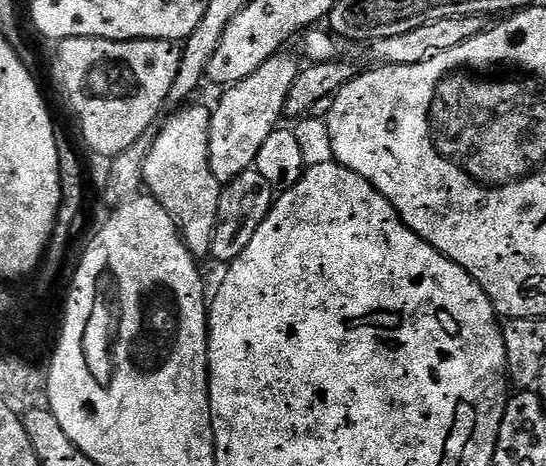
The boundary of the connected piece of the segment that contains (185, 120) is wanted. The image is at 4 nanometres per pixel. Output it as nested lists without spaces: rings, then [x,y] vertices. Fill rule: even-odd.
[[[190,103],[176,109],[174,116],[164,117],[165,125],[156,129],[153,145],[141,170],[148,195],[154,196],[171,214],[181,233],[181,240],[194,257],[209,256],[213,230],[217,225],[217,210],[223,185],[211,174],[209,161],[210,109]],[[158,131],[158,132],[157,132]],[[149,187],[149,188],[148,188]]]

